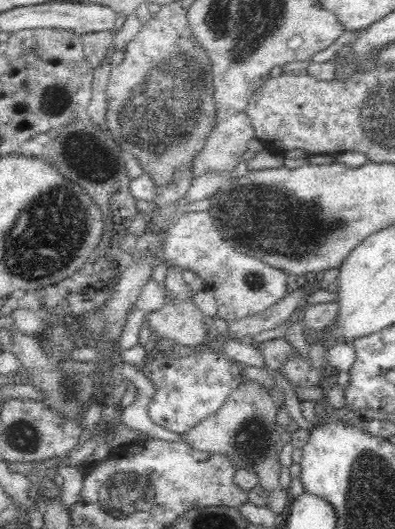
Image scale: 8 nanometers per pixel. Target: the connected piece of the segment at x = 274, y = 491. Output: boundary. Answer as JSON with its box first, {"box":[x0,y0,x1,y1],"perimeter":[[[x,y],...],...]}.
{"box":[180,381,290,513],"perimeter":[[[237,381],[234,390],[226,399],[225,405],[219,408],[214,414],[207,416],[196,426],[192,426],[190,430],[186,430],[180,435],[180,440],[190,449],[194,451],[202,451],[206,453],[226,455],[232,461],[234,470],[250,467],[256,475],[260,486],[267,492],[267,507],[275,513],[281,513],[289,507],[290,501],[286,499],[286,490],[280,485],[280,451],[282,450],[281,433],[278,432],[278,424],[276,423],[276,405],[272,397],[266,391],[264,386],[256,384],[256,381],[246,381],[245,383]]]}

